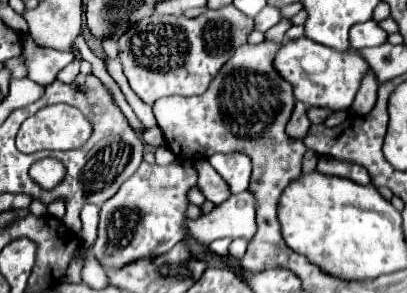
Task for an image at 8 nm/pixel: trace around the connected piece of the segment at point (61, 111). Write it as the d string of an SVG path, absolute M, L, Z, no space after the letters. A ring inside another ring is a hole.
M48 105L44 109L40 109L38 113L34 113L32 117L28 117L22 125L20 131L16 135L16 147L22 153L34 153L34 151L42 151L42 149L78 149L86 143L86 139L90 137L92 127L86 121L86 117L70 105Z

